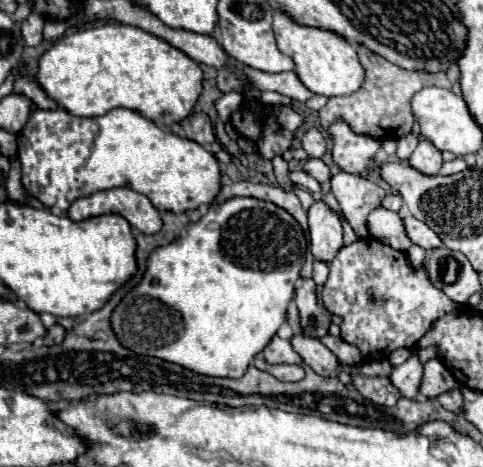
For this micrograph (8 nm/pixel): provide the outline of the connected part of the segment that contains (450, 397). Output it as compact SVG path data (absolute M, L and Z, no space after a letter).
M452 390L452 392L448 392L448 394L440 394L440 404L446 408L446 410L450 410L450 412L454 412L454 414L462 414L462 408L464 408L464 398L462 398L462 392L460 390Z

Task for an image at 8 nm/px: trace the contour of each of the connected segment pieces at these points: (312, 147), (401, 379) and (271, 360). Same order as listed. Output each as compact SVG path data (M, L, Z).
M306 130L302 136L302 148L308 152L310 158L324 158L326 154L326 140L320 130Z
M412 354L404 364L394 368L390 374L390 380L404 398L416 398L418 386L422 380L422 364L418 362L416 354Z
M274 336L262 354L268 364L302 364L300 354L292 348L290 340L282 340L280 336Z

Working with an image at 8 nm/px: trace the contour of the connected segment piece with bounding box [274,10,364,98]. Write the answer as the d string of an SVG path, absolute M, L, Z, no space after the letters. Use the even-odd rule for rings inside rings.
M282 10L274 12L274 34L276 34L280 52L284 52L286 56L290 56L294 60L298 78L314 94L324 94L324 96L332 98L332 96L340 96L340 94L352 94L362 86L364 68L358 60L356 44L348 42L344 36L340 36L332 30L302 26L302 24L294 22Z

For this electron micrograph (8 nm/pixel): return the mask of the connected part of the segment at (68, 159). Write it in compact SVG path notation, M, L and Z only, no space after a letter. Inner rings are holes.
M62 108L34 110L28 124L18 134L18 160L22 164L22 186L26 194L40 200L46 208L58 206L64 212L82 196L118 186L126 186L148 196L158 210L186 212L196 210L202 204L212 204L222 188L220 162L210 150L194 140L162 130L152 120L126 108L116 108L94 118L80 118Z

